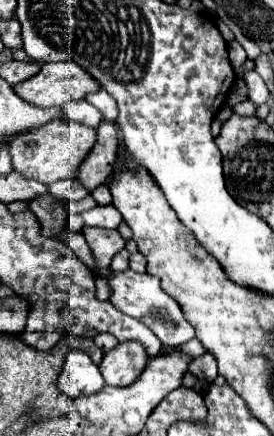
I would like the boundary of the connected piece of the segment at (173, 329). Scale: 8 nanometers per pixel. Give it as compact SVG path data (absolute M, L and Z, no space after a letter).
M132 269L126 271L112 271L108 277L112 295L110 301L114 307L118 307L118 311L142 321L148 329L154 331L154 335L162 341L162 345L166 347L178 347L186 341L190 341L194 337L194 327L184 319L180 305L160 287L160 279L146 275L146 273L136 273Z

